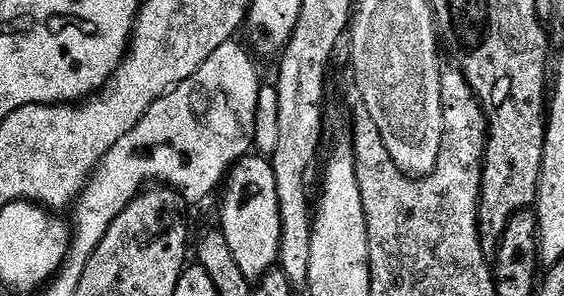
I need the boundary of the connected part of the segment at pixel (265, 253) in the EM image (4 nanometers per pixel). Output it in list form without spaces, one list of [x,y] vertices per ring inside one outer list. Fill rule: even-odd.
[[[245,156],[232,167],[223,191],[224,203],[220,206],[219,229],[223,230],[230,244],[230,253],[238,268],[246,276],[259,280],[267,270],[273,269],[280,261],[282,240],[282,216],[278,212],[278,184],[274,180],[274,168],[264,156]]]

